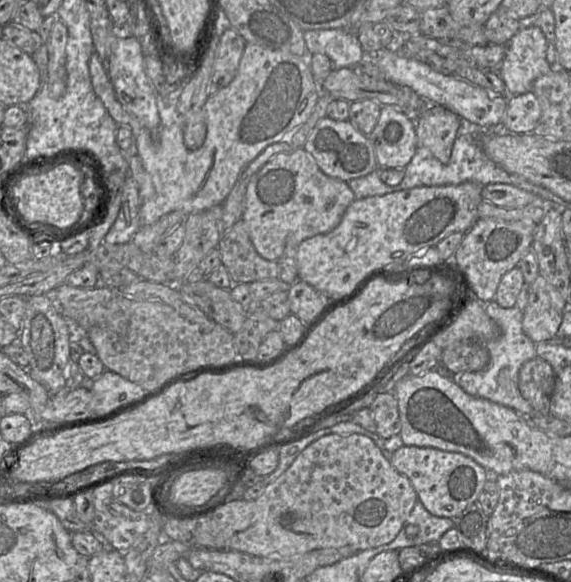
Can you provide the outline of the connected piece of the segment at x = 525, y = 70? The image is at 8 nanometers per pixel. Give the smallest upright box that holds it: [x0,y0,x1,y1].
[498,26,554,96]

